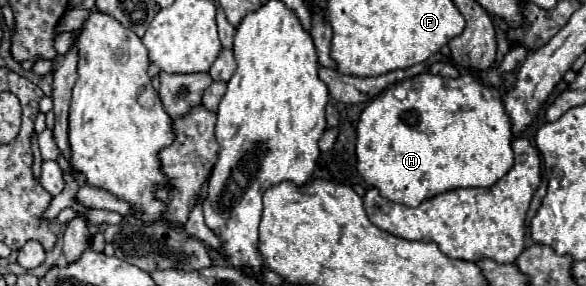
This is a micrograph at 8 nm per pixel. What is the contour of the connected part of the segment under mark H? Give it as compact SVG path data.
M421 73L415 75L411 79L405 79L397 85L387 87L385 91L381 91L373 101L369 101L369 105L365 107L365 111L361 113L361 119L357 124L357 171L361 173L361 177L365 179L367 185L377 187L379 193L395 203L403 203L409 207L417 207L419 203L423 203L425 199L431 199L439 193L451 191L451 189L459 189L459 187L491 187L495 185L511 167L513 167L513 149L511 149L511 123L509 117L503 109L499 91L495 87L489 87L485 83L481 83L479 79L471 77L471 75L461 75L457 79L447 79L447 77L439 77L439 75L431 75L431 73Z

